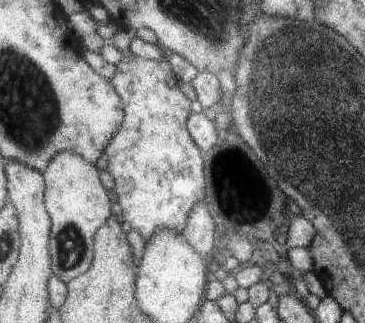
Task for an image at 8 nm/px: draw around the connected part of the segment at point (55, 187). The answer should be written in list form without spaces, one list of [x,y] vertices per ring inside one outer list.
[[[65,151],[57,154],[49,162],[49,168],[43,174],[46,181],[45,205],[53,218],[53,229],[50,239],[51,265],[53,274],[64,284],[68,284],[75,278],[81,277],[89,272],[93,266],[95,257],[95,241],[98,230],[100,230],[112,217],[110,212],[110,196],[108,190],[104,188],[98,168],[90,164],[82,156]]]

